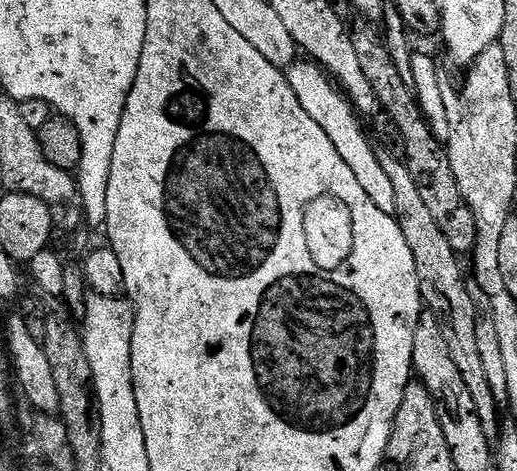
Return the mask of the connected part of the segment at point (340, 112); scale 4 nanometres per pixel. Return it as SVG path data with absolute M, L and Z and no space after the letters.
M312 59L294 61L287 70L287 76L291 83L291 91L295 91L295 99L299 99L299 103L303 103L303 111L307 111L307 115L311 115L311 119L315 119L315 123L319 123L323 131L327 131L327 139L335 143L335 151L339 151L343 163L351 167L351 172L355 174L355 179L359 179L363 192L371 198L371 203L375 203L379 211L393 214L395 191L391 187L391 178L384 173L377 158L377 149L369 142L361 127L362 118L350 105L348 97L335 84L333 77Z

